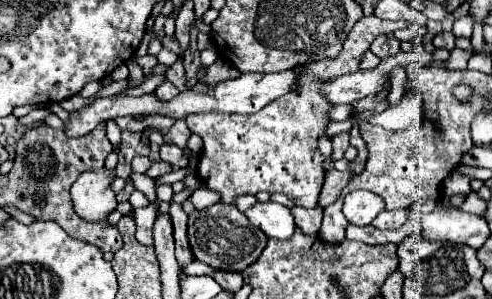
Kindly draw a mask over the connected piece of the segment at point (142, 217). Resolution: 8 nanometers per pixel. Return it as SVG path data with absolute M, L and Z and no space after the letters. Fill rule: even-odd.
M155 205L143 207L143 209L135 209L135 223L137 223L137 241L143 245L153 245L153 223L157 217Z

